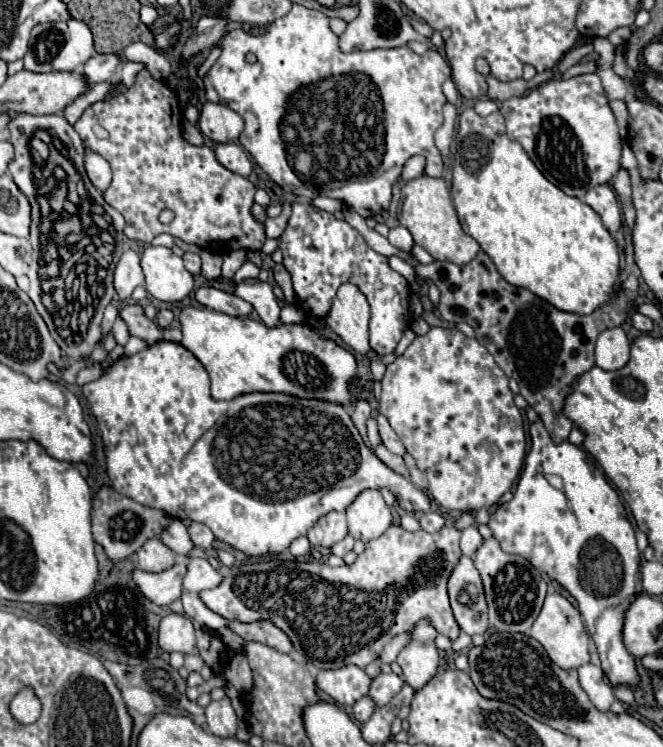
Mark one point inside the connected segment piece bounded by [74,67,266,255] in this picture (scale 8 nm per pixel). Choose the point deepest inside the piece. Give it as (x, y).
(154, 167)

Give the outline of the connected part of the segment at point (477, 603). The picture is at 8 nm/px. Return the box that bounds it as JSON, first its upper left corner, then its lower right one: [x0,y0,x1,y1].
[448,555,488,635]

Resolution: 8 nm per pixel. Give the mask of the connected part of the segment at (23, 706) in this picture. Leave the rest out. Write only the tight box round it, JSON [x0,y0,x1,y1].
[10,689,42,725]

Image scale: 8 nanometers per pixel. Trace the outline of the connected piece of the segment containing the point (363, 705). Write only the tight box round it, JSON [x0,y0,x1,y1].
[350,697,376,723]

